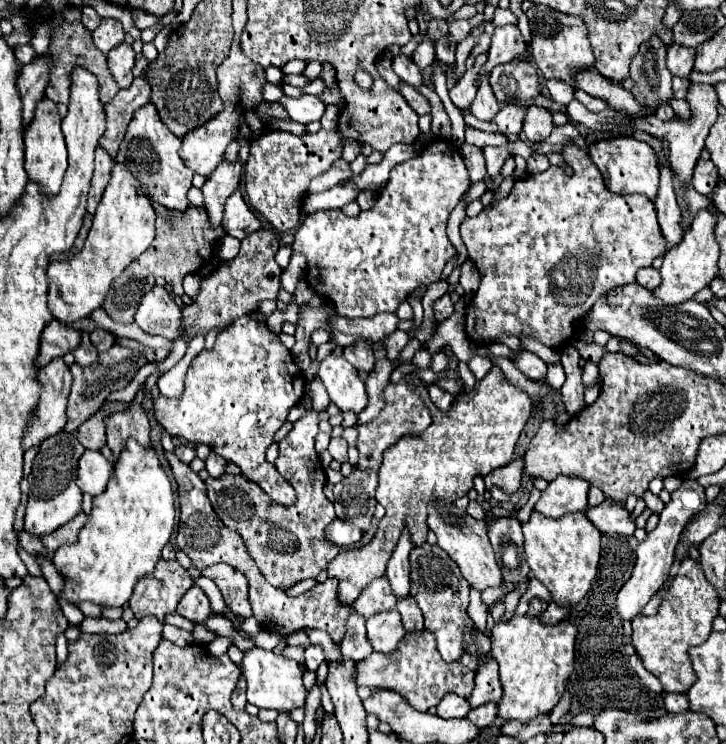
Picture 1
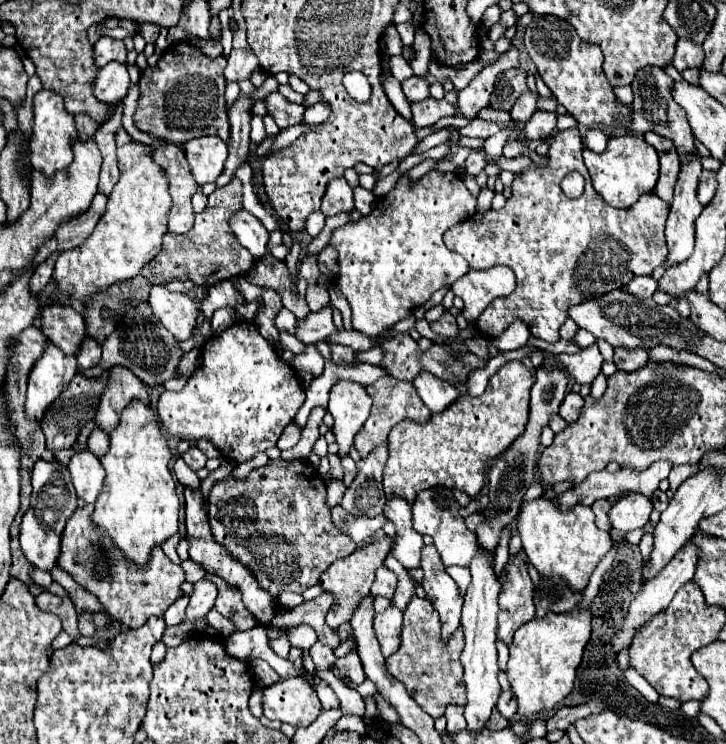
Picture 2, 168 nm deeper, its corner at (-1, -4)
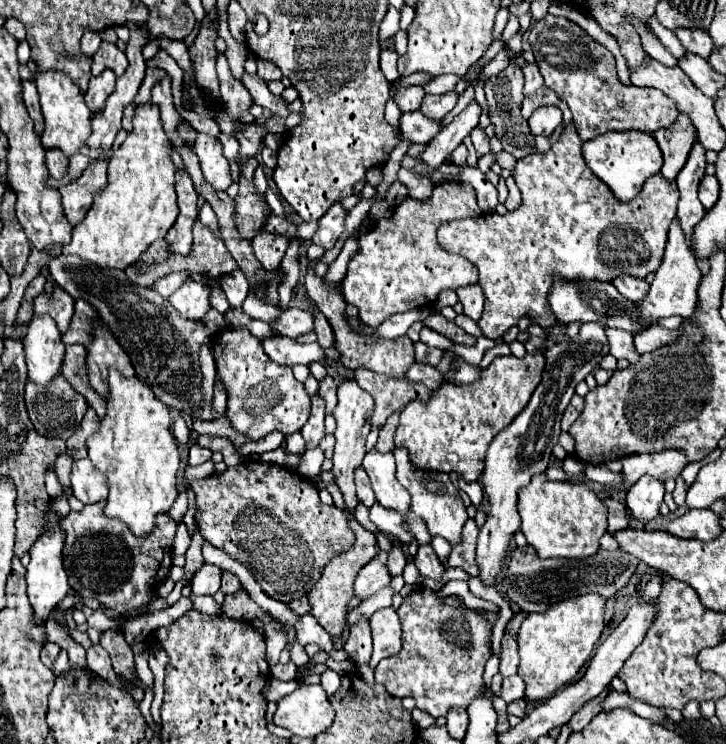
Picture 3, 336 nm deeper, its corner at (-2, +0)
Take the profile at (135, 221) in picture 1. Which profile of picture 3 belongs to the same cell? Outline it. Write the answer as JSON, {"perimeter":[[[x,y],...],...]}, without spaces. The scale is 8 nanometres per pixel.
{"perimeter":[[[152,102],[138,106],[132,132],[128,132],[124,144],[110,158],[108,186],[94,198],[94,206],[86,218],[74,226],[72,240],[62,252],[78,254],[82,260],[90,260],[102,268],[124,270],[128,264],[134,264],[154,240],[162,240],[178,216],[170,146],[160,124],[158,106]]]}

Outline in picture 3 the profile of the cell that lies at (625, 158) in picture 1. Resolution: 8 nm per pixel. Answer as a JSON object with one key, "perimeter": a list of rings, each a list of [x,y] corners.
{"perimeter":[[[636,130],[628,132],[606,132],[602,136],[596,136],[594,140],[588,140],[582,144],[582,154],[590,170],[608,184],[610,192],[620,202],[630,202],[644,186],[644,182],[658,174],[662,168],[662,152],[656,144],[656,140],[650,134],[642,134]]]}

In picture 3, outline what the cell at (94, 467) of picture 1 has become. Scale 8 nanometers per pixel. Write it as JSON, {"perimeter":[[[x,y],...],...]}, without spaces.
{"perimeter":[[[90,458],[76,460],[72,466],[72,490],[78,500],[84,504],[96,504],[106,500],[108,496],[108,484],[106,476],[102,476],[100,470],[96,470],[90,462]]]}

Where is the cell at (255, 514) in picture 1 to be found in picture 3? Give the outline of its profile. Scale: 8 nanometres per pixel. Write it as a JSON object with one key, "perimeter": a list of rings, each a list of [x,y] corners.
{"perimeter":[[[250,460],[234,468],[226,468],[222,474],[194,480],[192,488],[196,492],[196,518],[204,540],[250,568],[260,588],[280,602],[292,602],[304,596],[320,580],[324,566],[336,554],[348,552],[354,546],[356,538],[346,516],[336,506],[322,504],[318,498],[318,486],[296,470],[262,460]]]}

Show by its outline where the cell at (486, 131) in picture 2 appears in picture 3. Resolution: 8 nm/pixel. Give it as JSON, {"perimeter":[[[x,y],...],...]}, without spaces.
{"perimeter":[[[476,126],[476,128],[470,132],[470,138],[472,138],[472,144],[474,144],[478,156],[484,156],[484,154],[490,152],[490,138],[486,136],[486,132],[484,132],[482,128]]]}

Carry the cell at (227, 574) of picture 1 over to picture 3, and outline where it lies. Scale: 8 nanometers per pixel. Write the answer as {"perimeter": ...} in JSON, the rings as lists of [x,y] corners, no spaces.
{"perimeter":[[[222,572],[222,592],[224,594],[236,594],[242,588],[240,580],[232,572]]]}

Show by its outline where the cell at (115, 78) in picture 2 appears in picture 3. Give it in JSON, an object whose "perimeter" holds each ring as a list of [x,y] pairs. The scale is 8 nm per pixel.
{"perimeter":[[[106,70],[100,76],[94,76],[90,80],[84,98],[86,98],[86,104],[90,106],[92,112],[96,112],[104,106],[104,100],[108,98],[108,94],[114,92],[114,84],[116,84],[116,76],[110,70]]]}

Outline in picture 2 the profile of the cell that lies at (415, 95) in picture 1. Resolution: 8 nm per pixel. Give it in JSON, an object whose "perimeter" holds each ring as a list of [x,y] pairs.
{"perimeter":[[[425,98],[417,104],[411,104],[413,110],[413,124],[417,128],[425,128],[434,125],[443,117],[453,116],[455,108],[447,100],[433,100]]]}

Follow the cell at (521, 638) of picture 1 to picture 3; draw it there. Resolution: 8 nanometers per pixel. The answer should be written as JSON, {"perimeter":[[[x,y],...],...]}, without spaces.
{"perimeter":[[[598,594],[574,596],[570,600],[554,604],[544,614],[526,616],[518,634],[518,652],[520,652],[518,676],[526,684],[524,698],[528,702],[538,702],[556,694],[578,676],[580,668],[586,664],[586,660],[590,660],[594,644],[602,634],[604,602],[606,598]]]}

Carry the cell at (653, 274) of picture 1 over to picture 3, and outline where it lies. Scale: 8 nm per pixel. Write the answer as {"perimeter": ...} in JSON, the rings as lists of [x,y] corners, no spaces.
{"perimeter":[[[620,274],[614,282],[612,282],[622,296],[626,296],[628,300],[632,302],[638,302],[638,300],[644,300],[646,298],[646,292],[648,292],[648,282],[642,278],[632,278],[632,276],[626,276],[626,274]]]}

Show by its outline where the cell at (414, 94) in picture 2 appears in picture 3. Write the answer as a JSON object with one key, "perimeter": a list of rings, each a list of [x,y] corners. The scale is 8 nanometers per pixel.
{"perimeter":[[[408,86],[408,88],[400,88],[396,92],[396,102],[402,112],[418,110],[422,104],[422,98],[424,98],[424,90],[420,86]]]}

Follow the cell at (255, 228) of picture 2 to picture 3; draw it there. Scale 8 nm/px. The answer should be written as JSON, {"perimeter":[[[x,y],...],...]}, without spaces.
{"perimeter":[[[260,228],[256,232],[256,236],[252,238],[252,250],[258,258],[258,262],[266,268],[266,270],[276,270],[280,266],[280,260],[286,254],[288,248],[288,238],[284,236],[276,236],[272,232],[266,232],[264,228]]]}

